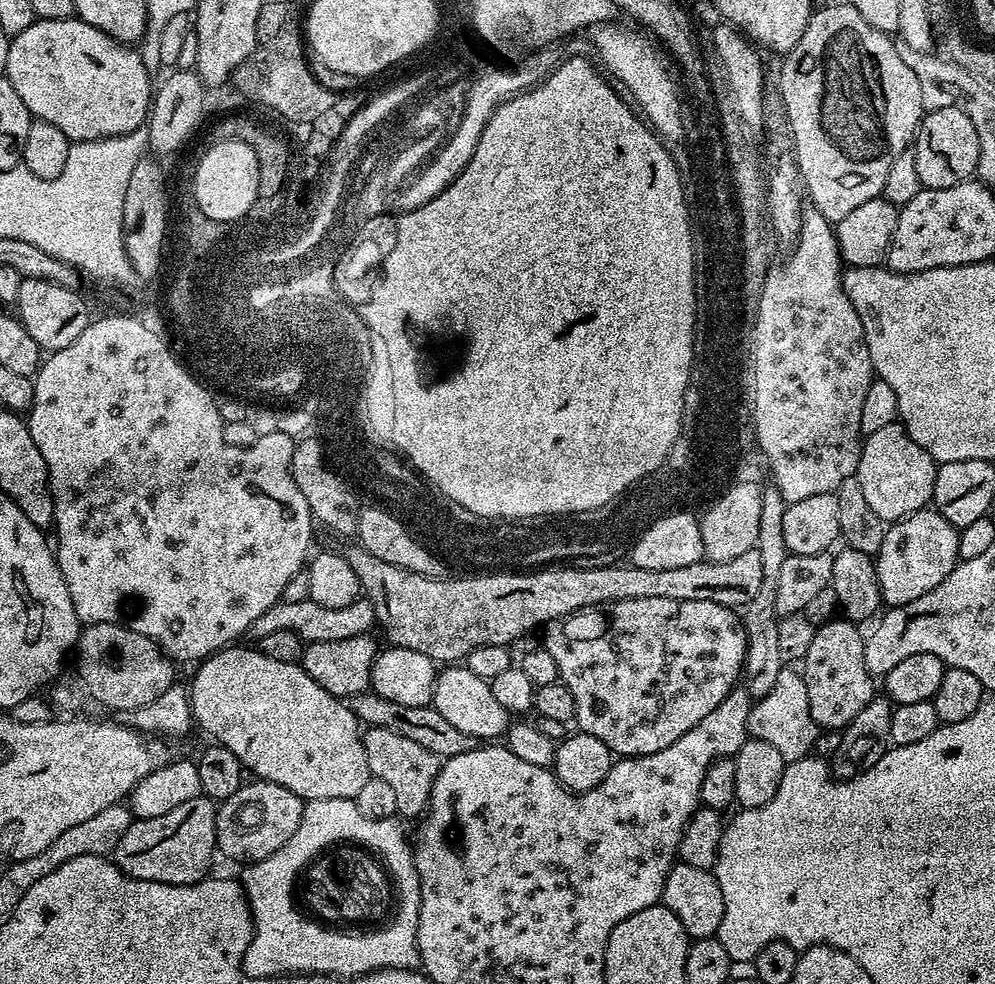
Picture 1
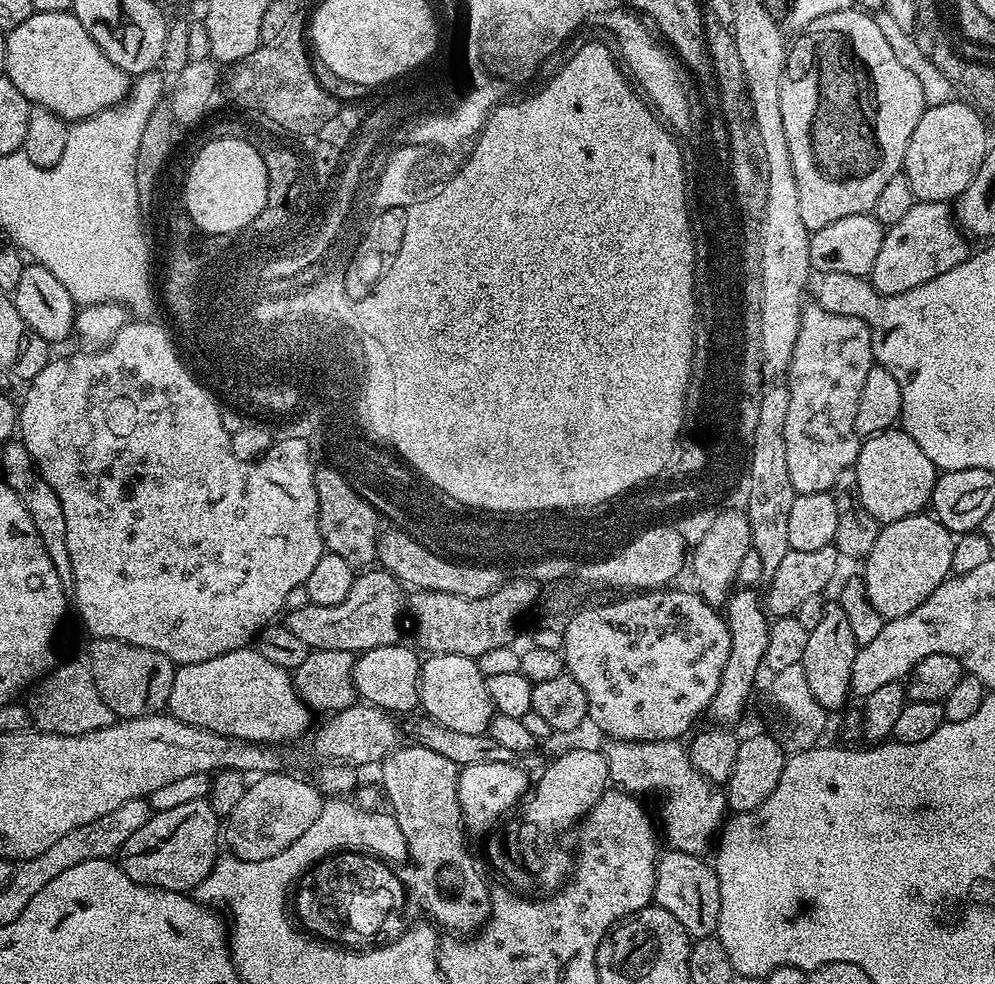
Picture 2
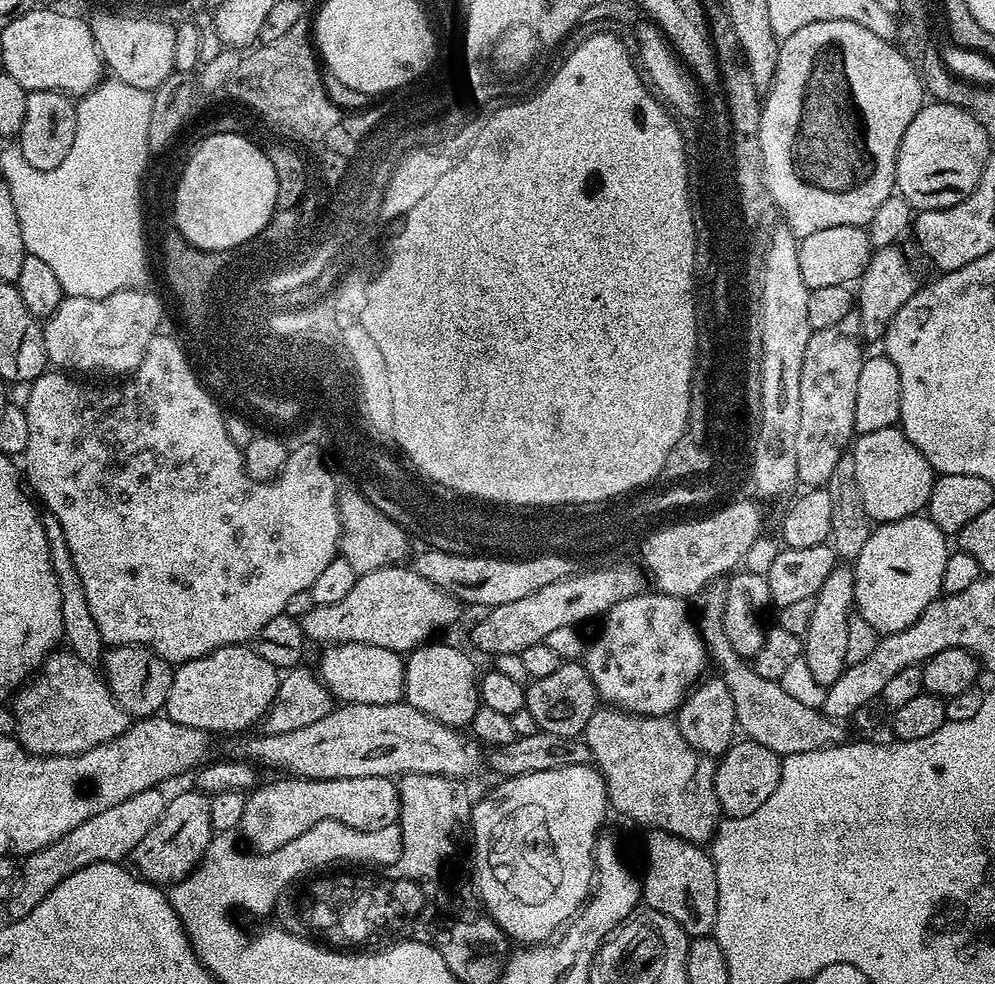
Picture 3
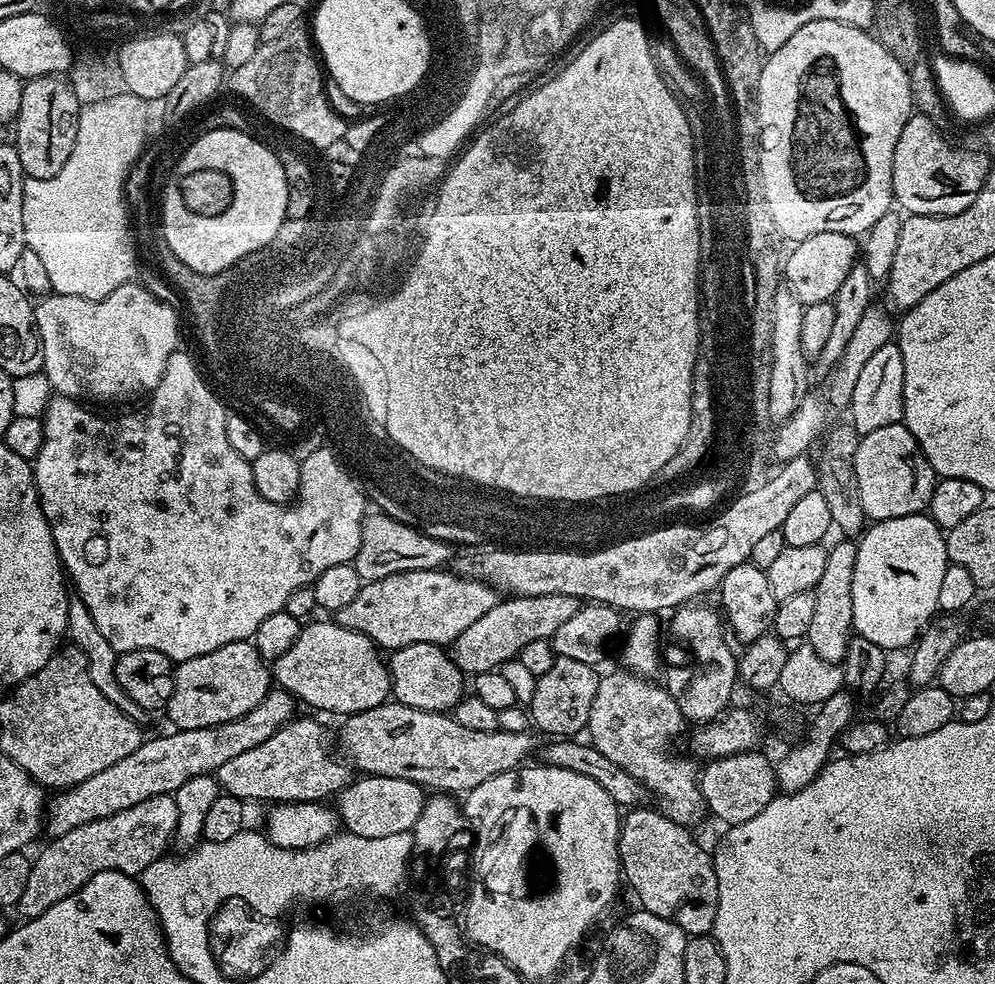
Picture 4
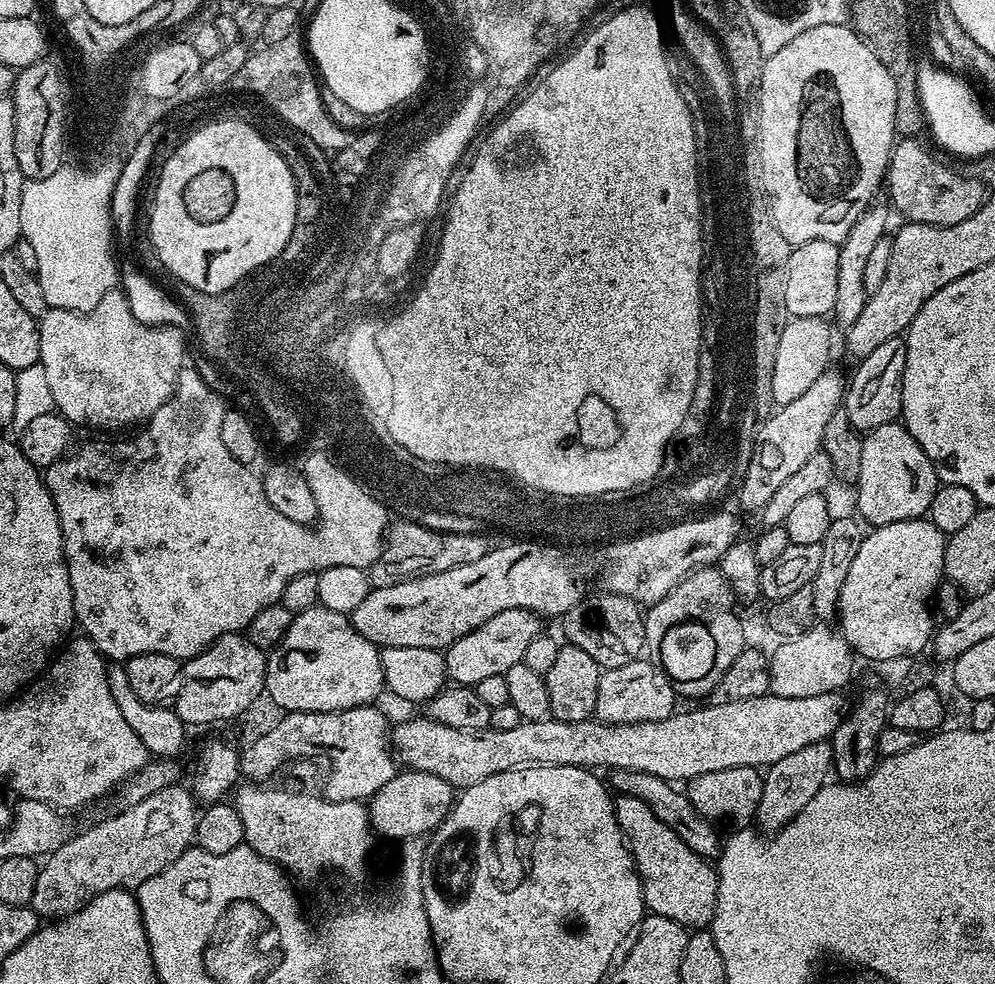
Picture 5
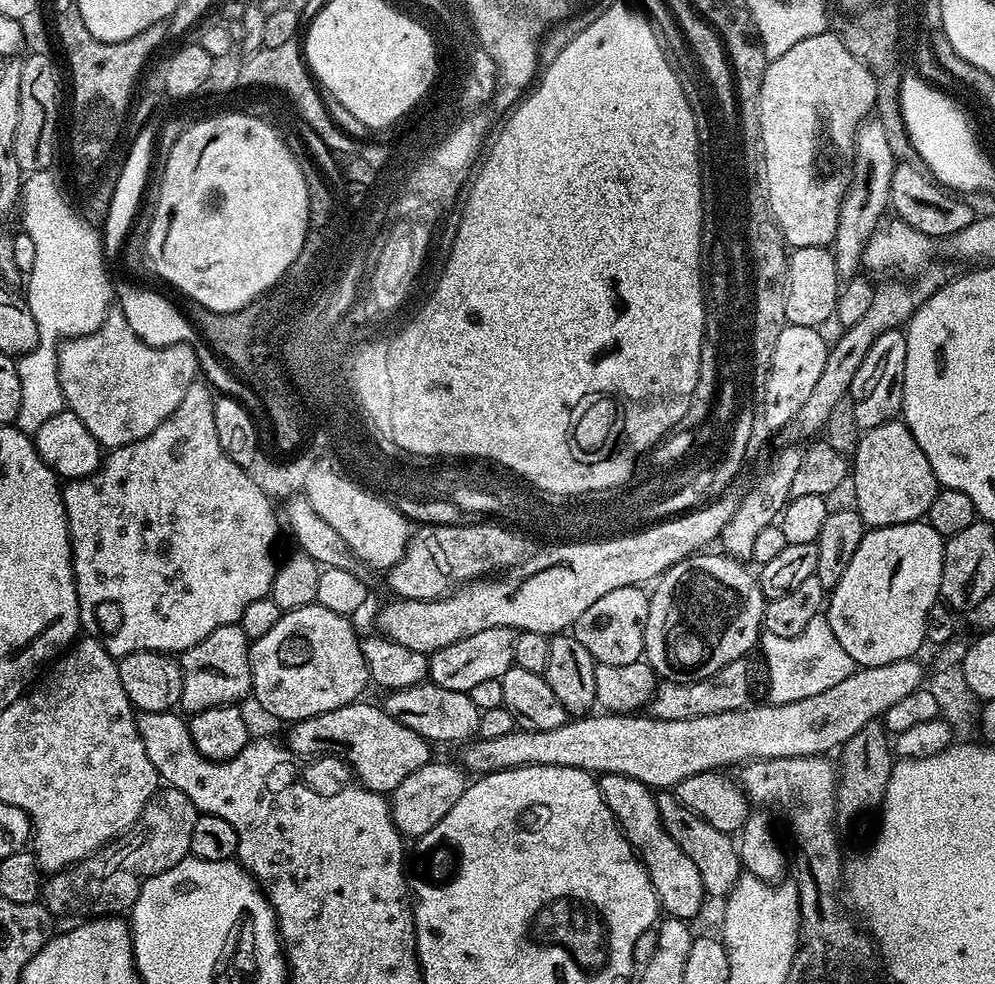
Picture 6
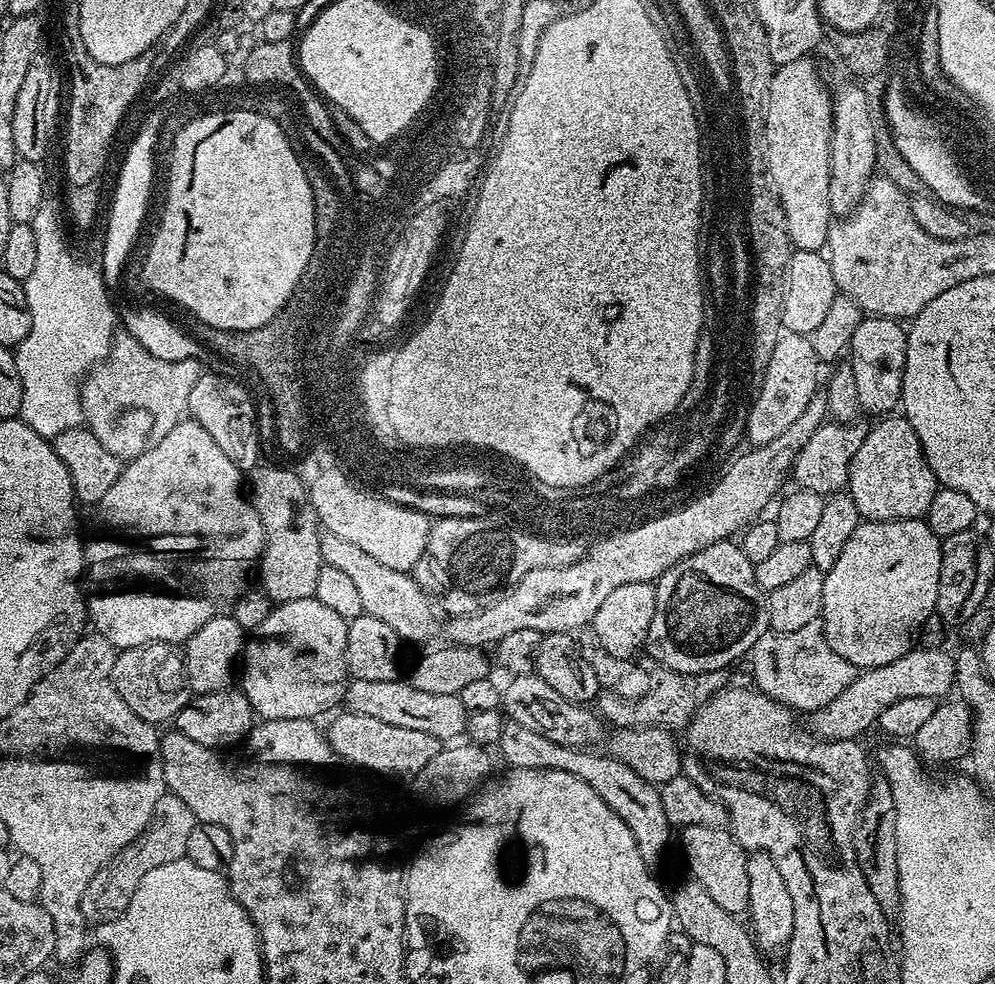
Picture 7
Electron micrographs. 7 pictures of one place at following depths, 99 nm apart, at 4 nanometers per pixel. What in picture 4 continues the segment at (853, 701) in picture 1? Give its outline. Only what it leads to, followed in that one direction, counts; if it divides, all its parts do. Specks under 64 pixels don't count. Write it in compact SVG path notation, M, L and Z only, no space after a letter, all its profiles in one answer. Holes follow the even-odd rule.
M840 538L836 545L831 545L826 554L826 567L818 586L812 589L814 594L814 615L810 621L810 630L806 637L807 647L818 654L818 658L826 658L826 662L840 664L846 654L846 646L854 634L852 615L854 614L854 562L858 558L857 541L852 538Z

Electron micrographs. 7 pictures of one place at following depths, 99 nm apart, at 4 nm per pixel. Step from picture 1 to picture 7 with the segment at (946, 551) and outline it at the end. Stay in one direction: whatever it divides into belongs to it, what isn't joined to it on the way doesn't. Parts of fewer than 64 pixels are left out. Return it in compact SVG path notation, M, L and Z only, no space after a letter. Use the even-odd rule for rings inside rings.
M920 518L914 520L862 522L856 527L854 534L850 534L850 542L846 542L846 546L842 546L842 554L838 554L838 562L834 562L834 566L824 577L824 593L822 594L824 611L822 613L822 619L824 622L826 642L830 642L830 650L835 650L837 654L842 654L842 658L846 658L846 662L850 662L857 670L886 666L890 662L902 658L902 654L909 652L913 647L914 637L919 633L920 627L926 622L926 618L930 618L936 610L938 574L942 570L941 543L941 537L935 536L930 530L928 523Z

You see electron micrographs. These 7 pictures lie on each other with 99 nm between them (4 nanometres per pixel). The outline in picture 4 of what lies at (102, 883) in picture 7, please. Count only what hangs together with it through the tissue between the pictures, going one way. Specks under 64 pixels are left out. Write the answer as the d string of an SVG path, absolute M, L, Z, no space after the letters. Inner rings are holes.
M175 795L155 796L146 798L146 802L138 802L138 806L130 806L130 810L86 822L86 826L78 826L55 837L48 842L52 844L46 845L34 856L26 891L17 902L15 911L21 912L24 918L46 914L54 902L62 902L62 898L74 894L90 877L102 870L118 870L128 876L139 877L150 862L161 859L169 851L168 843L173 843L177 826Z

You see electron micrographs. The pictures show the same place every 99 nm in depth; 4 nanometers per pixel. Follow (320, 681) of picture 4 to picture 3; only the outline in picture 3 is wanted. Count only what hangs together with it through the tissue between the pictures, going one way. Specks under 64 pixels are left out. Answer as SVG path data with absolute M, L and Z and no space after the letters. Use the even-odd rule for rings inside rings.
M334 644L323 649L318 675L337 701L345 704L399 704L404 700L405 657L369 644Z

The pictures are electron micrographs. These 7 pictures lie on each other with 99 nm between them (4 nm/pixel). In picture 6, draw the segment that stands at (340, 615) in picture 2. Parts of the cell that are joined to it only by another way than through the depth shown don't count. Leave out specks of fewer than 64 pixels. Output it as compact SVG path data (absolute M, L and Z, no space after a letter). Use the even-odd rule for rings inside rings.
M721 495L701 507L649 523L643 530L630 532L627 536L619 536L613 540L552 542L547 546L540 546L544 548L538 549L533 556L532 553L525 555L519 564L515 564L503 574L459 585L451 594L439 596L437 600L389 599L389 604L376 616L376 624L380 627L377 629L400 646L407 646L410 650L425 654L437 652L450 646L450 642L470 638L470 634L479 634L481 630L490 630L496 626L506 626L520 632L563 633L571 629L575 621L604 594L609 594L618 587L647 585L647 580L655 581L687 556L703 553L707 544L715 545L736 510L737 501L731 500L729 496Z

